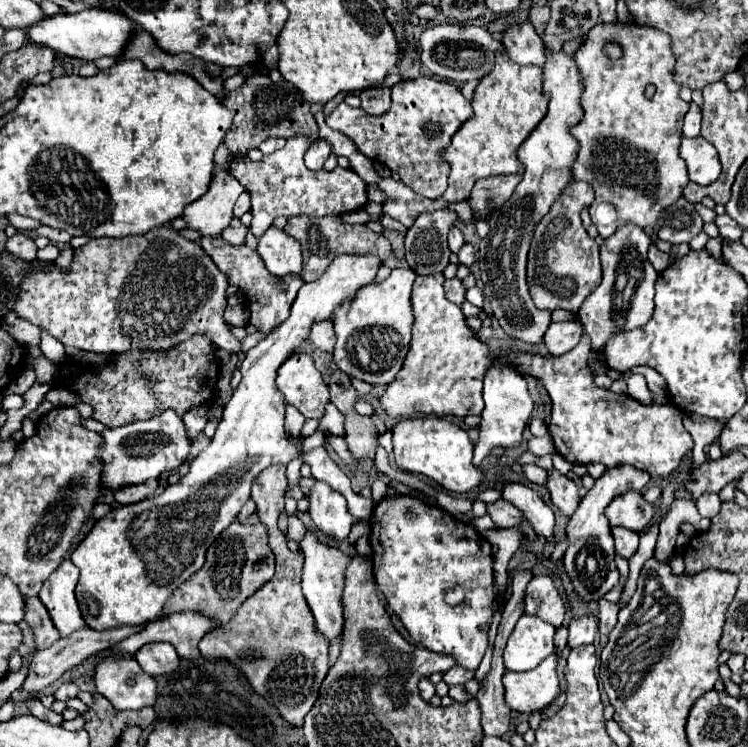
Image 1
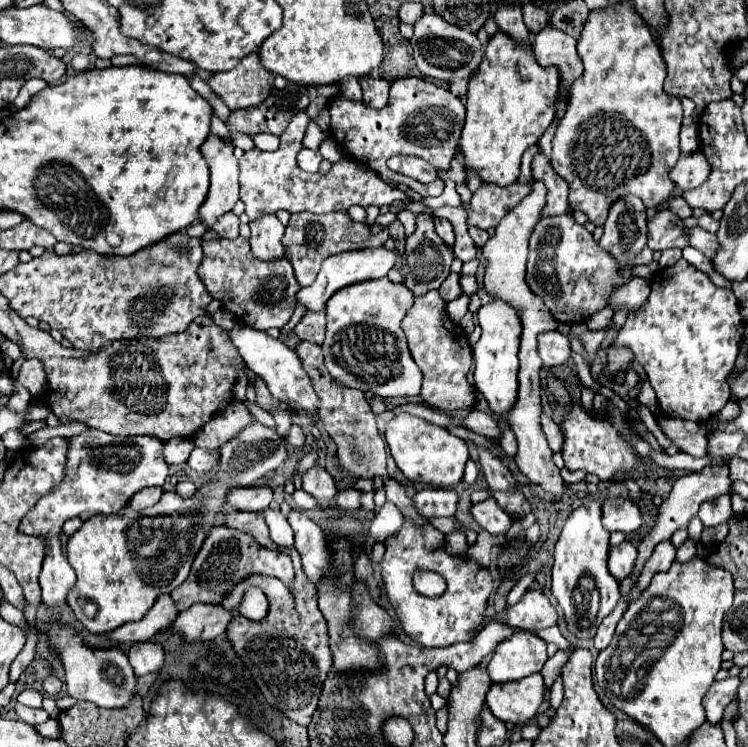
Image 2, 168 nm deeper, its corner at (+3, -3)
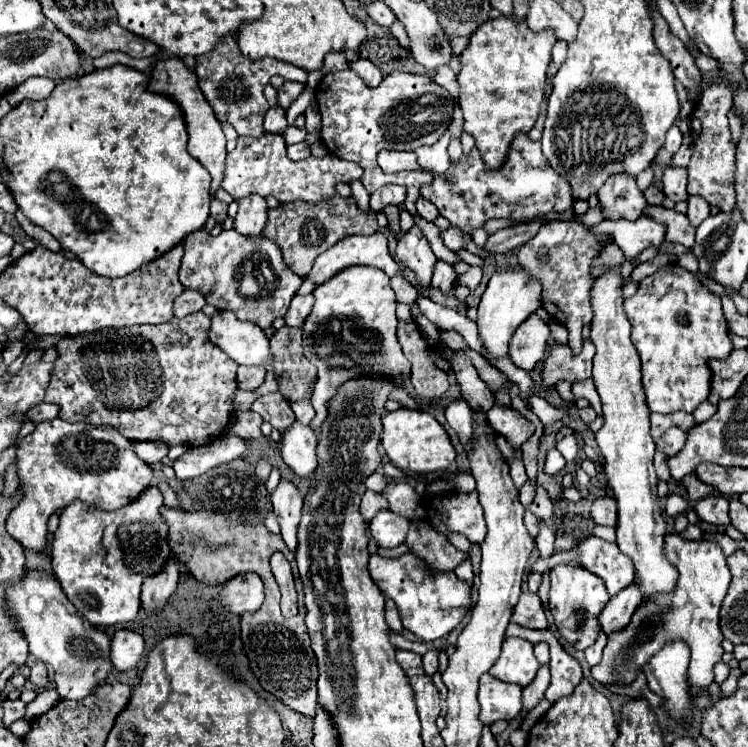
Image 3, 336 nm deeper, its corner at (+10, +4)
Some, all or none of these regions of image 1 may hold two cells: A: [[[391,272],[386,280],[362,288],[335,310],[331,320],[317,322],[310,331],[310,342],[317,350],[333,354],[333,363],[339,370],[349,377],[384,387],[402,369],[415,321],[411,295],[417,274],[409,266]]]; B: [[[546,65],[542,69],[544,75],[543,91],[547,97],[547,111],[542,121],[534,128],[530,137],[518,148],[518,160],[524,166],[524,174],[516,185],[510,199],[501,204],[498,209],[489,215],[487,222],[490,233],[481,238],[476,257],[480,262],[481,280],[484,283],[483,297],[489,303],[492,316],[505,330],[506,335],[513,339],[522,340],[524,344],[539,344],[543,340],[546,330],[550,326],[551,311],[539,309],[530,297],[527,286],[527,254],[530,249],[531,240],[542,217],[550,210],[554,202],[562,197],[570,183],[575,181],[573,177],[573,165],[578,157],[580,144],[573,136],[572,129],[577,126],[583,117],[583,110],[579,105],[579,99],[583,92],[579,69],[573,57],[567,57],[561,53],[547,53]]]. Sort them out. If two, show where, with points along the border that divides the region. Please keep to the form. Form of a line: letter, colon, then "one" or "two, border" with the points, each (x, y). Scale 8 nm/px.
A: two, border (330, 321), (333, 323), (336, 339), (333, 353)
B: one

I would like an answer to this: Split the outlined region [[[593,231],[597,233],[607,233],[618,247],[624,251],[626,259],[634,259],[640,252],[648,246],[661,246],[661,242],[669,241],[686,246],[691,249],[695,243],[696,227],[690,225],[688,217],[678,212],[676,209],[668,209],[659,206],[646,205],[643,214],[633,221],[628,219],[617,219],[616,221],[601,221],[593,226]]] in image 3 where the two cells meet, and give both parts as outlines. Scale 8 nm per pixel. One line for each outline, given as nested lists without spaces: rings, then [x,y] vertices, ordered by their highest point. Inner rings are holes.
[[[646,205],[643,213],[651,216],[656,222],[665,223],[665,241],[684,245],[688,249],[694,247],[696,227],[690,225],[685,214],[676,209],[671,210],[653,205]]]
[[[645,213],[633,221],[601,221],[592,229],[597,233],[610,234],[613,242],[624,251],[626,259],[634,259],[648,246],[661,246],[666,234],[665,223],[656,222]]]

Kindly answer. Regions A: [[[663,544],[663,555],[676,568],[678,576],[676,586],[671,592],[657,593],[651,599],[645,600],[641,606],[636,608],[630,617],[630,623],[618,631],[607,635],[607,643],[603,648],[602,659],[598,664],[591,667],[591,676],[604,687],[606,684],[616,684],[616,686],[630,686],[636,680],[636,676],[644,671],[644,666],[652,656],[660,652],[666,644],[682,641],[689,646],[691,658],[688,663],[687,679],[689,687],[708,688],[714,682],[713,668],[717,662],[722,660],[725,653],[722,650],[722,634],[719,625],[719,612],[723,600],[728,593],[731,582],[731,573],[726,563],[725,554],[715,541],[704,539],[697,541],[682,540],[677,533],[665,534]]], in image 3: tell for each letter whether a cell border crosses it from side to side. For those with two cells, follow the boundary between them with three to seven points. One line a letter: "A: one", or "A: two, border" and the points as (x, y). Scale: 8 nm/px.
A: one

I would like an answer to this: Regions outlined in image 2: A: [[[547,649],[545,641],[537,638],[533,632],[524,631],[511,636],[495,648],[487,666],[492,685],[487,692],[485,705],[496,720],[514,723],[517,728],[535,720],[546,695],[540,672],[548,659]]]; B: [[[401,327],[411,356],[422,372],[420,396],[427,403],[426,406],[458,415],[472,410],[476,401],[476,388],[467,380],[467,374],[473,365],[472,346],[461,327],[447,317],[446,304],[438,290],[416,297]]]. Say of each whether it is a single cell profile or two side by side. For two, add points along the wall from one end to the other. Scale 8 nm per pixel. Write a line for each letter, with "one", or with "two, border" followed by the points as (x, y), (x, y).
A: two, border (539, 672), (534, 672), (519, 680), (510, 680), (504, 683), (492, 682)
B: one

